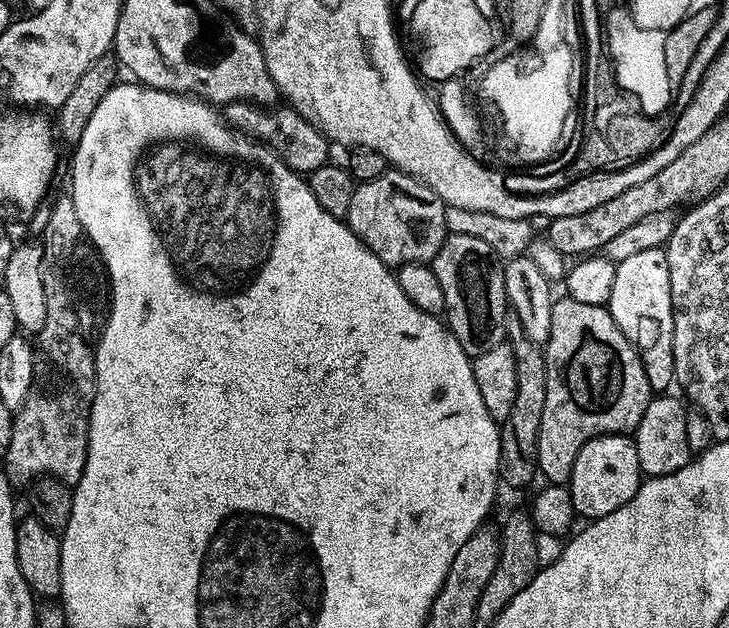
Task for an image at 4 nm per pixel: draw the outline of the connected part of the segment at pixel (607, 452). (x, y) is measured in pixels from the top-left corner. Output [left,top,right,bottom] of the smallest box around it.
[570,435,642,517]

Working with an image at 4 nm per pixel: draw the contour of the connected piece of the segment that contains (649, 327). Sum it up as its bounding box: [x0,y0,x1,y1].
[606,247,674,394]

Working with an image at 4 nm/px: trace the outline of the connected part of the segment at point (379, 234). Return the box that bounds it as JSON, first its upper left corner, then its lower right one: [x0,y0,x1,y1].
[346,179,450,270]

